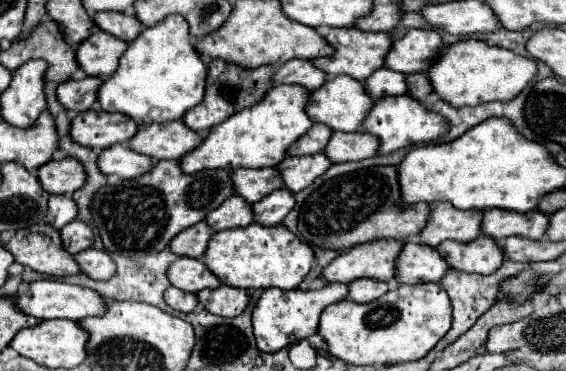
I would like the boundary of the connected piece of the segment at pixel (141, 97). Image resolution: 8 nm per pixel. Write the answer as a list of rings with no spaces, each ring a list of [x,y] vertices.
[[[167,16],[161,24],[145,28],[121,56],[117,72],[99,88],[99,104],[105,112],[121,112],[139,126],[181,120],[185,112],[203,102],[207,64],[191,44],[189,24],[183,16]]]

